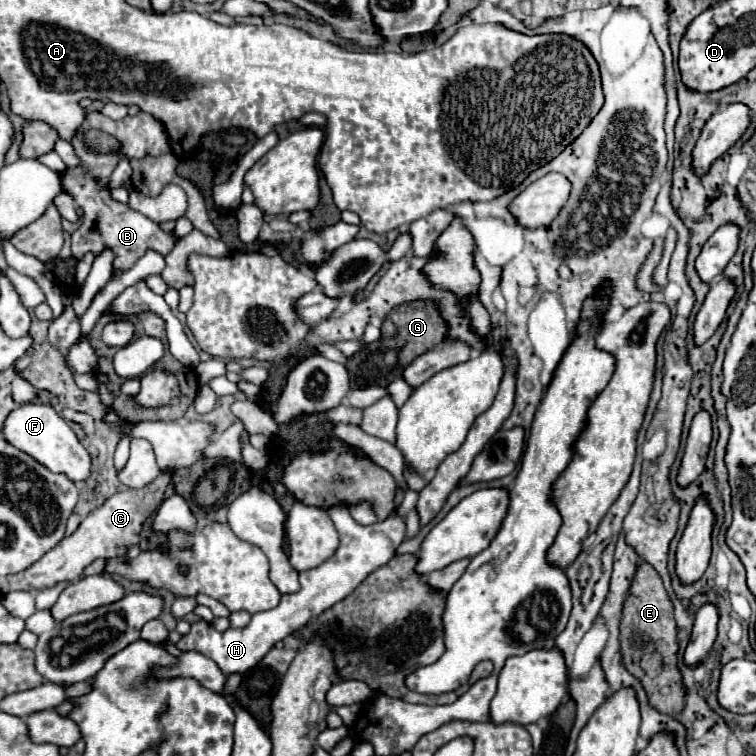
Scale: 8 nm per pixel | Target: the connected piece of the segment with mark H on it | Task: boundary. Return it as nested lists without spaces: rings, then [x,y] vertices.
[[[329,508],[329,516],[331,516],[337,532],[341,534],[341,544],[339,544],[337,552],[329,560],[325,560],[321,566],[299,574],[299,584],[301,584],[299,592],[283,594],[277,608],[255,614],[251,618],[249,626],[245,626],[245,628],[229,628],[225,632],[217,632],[205,620],[197,620],[191,624],[189,634],[181,636],[181,640],[177,642],[177,648],[179,650],[185,650],[185,648],[197,650],[197,652],[209,656],[221,668],[221,672],[225,676],[245,674],[247,670],[257,666],[263,660],[263,656],[279,640],[293,634],[297,628],[301,628],[301,624],[307,624],[313,616],[319,616],[321,612],[325,612],[325,608],[331,608],[337,600],[343,600],[345,596],[349,596],[349,592],[353,592],[353,588],[357,588],[357,584],[361,584],[361,580],[365,580],[365,576],[369,576],[369,572],[373,572],[373,568],[387,564],[395,556],[397,546],[405,538],[405,520],[403,518],[389,516],[387,520],[377,522],[373,526],[359,526],[351,518],[349,512],[331,512],[331,508]]]

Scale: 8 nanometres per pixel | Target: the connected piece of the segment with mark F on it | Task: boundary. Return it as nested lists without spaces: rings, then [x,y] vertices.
[[[33,402],[21,404],[19,408],[9,412],[1,432],[9,444],[13,444],[15,448],[33,456],[39,464],[47,466],[51,472],[63,472],[73,482],[89,478],[89,472],[91,472],[89,454],[79,444],[75,432],[69,428],[69,424],[55,412],[55,408],[51,404],[33,404]]]

